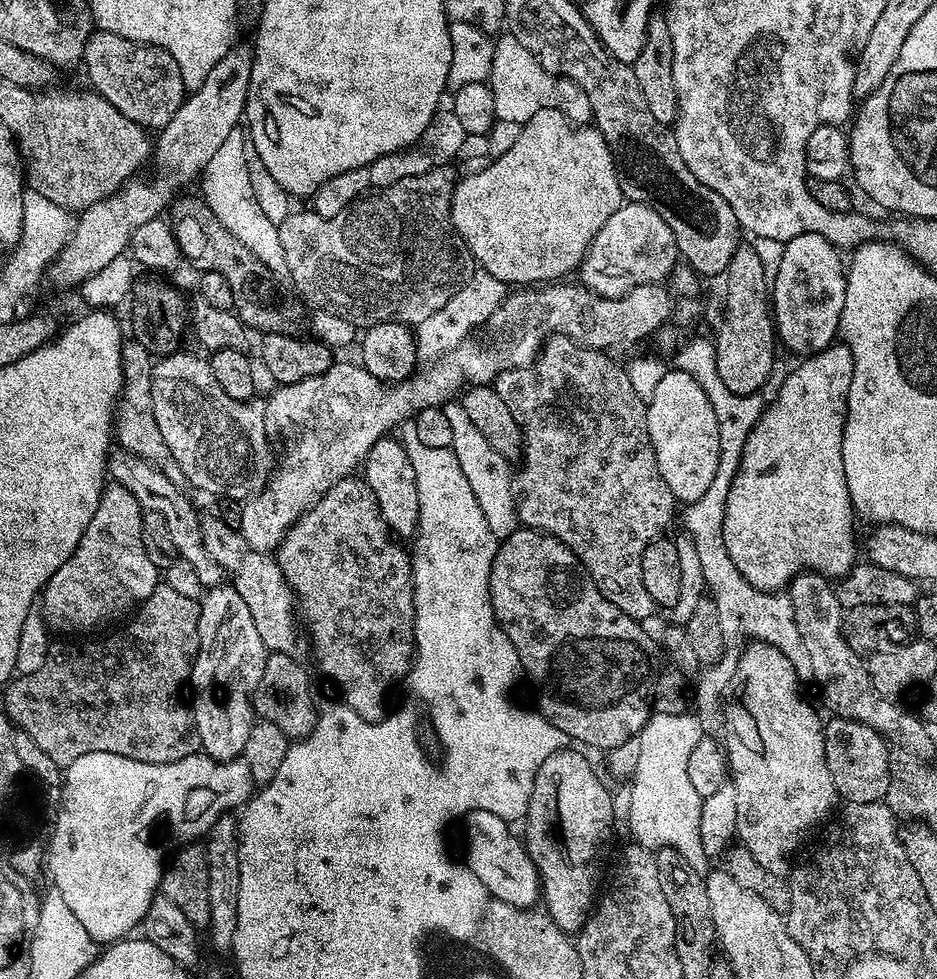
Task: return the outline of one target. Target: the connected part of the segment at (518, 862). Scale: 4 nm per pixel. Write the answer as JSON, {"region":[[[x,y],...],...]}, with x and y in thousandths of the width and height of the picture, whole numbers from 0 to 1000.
{"region":[[[504,826],[494,835],[495,874],[499,888],[519,905],[525,919],[536,919],[550,927],[568,927],[577,918],[576,893],[554,853],[545,850],[543,839],[520,827]]]}

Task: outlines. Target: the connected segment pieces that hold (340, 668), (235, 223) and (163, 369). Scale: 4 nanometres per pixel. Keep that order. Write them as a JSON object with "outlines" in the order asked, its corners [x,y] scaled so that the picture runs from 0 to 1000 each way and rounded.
{"outlines":[[[[374,485],[365,492],[356,495],[336,517],[327,520],[316,530],[316,535],[303,546],[303,553],[292,564],[292,569],[300,578],[301,586],[304,587],[315,605],[315,612],[318,614],[319,620],[321,622],[324,620],[324,629],[329,632],[333,656],[338,662],[337,674],[342,677],[343,684],[363,702],[364,709],[362,708],[362,710],[365,712],[366,718],[372,719],[382,730],[392,735],[403,735],[411,730],[410,714],[413,713],[414,706],[426,695],[428,698],[434,692],[435,683],[440,680],[444,665],[444,649],[442,648],[444,620],[440,606],[440,570],[436,561],[431,561],[427,556],[430,555],[424,554],[418,544],[414,542],[414,535],[408,527],[408,521],[403,519],[403,509],[399,509],[399,501],[395,501],[395,496],[387,488]]],[[[259,134],[247,135],[241,145],[237,145],[236,151],[228,156],[228,161],[224,161],[216,177],[216,203],[228,219],[228,223],[233,223],[233,227],[241,231],[241,235],[245,235],[245,239],[250,239],[250,243],[254,243],[254,247],[258,247],[258,251],[267,255],[267,259],[274,261],[291,279],[299,280],[304,277],[299,235],[296,229],[280,219],[280,213],[271,202],[266,175],[263,172],[265,158],[261,156],[261,140]]],[[[200,358],[170,365],[162,377],[162,410],[164,431],[169,431],[173,451],[177,451],[202,495],[205,493],[226,507],[259,513],[286,493],[292,482],[292,470],[290,474],[290,454],[286,450],[288,442],[282,430],[282,413],[270,412],[268,421],[261,410],[245,407],[245,402],[233,394],[233,386],[228,386],[219,365],[204,364]]]]}

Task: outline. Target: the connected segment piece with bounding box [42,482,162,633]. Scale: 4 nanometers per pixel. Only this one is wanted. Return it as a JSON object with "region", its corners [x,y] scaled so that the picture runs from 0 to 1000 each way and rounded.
{"region":[[[116,493],[107,507],[100,529],[96,529],[96,537],[92,537],[88,545],[88,554],[83,554],[79,566],[75,566],[75,570],[70,570],[66,578],[62,578],[62,582],[45,602],[47,634],[57,647],[94,646],[131,625],[140,626],[156,611],[160,611],[172,592],[172,581],[166,580],[164,574],[160,574],[160,566],[156,566],[156,558],[152,558],[152,520],[147,509],[143,509],[143,505],[134,501],[134,496]]]}

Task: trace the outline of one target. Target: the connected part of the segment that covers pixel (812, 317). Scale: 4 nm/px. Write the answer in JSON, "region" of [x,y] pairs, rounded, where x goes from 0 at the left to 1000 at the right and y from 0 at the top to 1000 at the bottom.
{"region":[[[863,237],[852,239],[852,243],[843,243],[834,253],[837,254],[835,254],[832,257],[832,267],[829,268],[828,274],[826,270],[826,281],[822,286],[824,322],[828,329],[828,342],[831,350],[836,352],[836,354],[838,351],[838,353],[841,354],[845,360],[854,360],[853,362],[875,360],[879,355],[884,355],[890,350],[896,338],[896,326],[899,325],[899,317],[901,316],[901,309],[903,308],[903,288],[905,287],[902,267],[900,265],[896,267],[898,258],[893,253],[890,252],[890,250],[888,250],[887,247],[885,247],[885,245],[877,243],[873,239],[864,239]]]}

